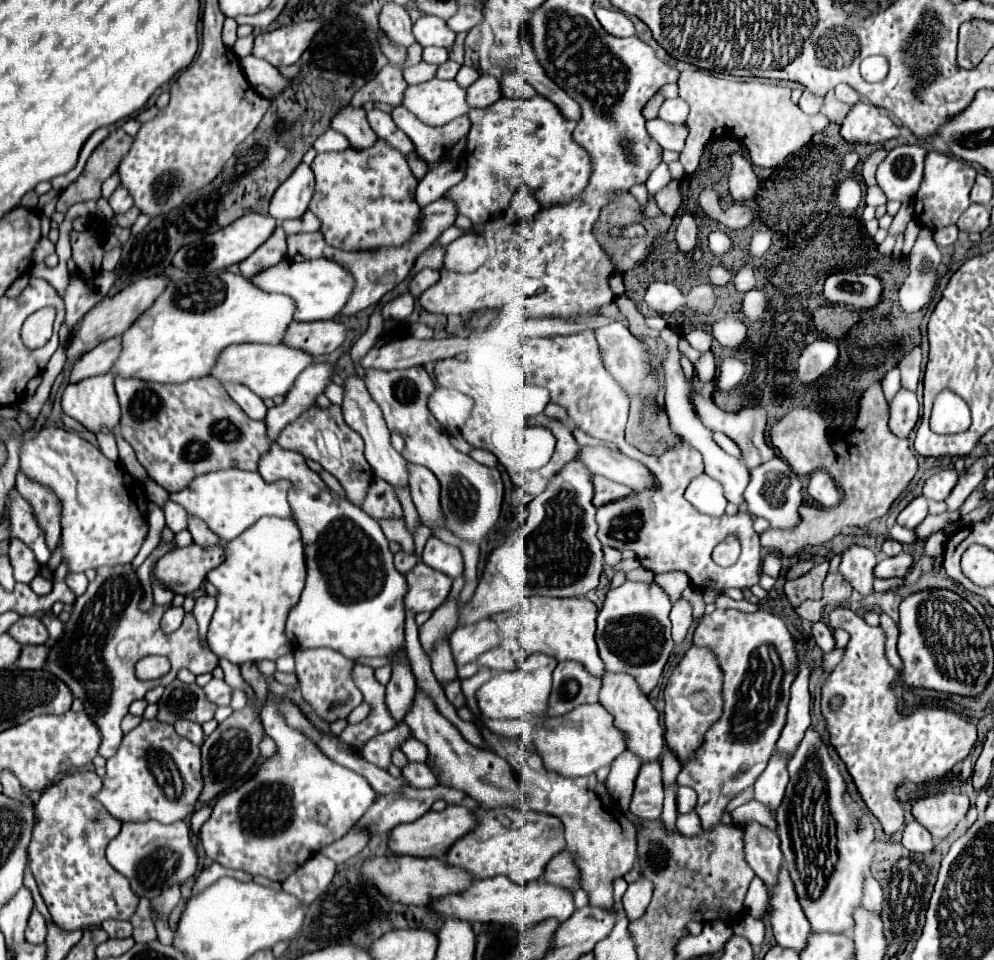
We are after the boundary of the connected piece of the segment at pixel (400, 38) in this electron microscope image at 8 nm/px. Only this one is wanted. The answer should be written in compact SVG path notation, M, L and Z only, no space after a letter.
M389 2L383 6L383 10L379 14L379 26L393 46L409 48L411 44L417 42L413 36L413 30L411 30L413 24L409 20L407 10L395 2Z

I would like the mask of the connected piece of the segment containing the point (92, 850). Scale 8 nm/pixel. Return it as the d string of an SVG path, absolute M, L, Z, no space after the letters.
M83 770L49 786L35 804L35 826L29 844L31 872L53 922L67 930L87 928L109 918L129 920L139 904L129 880L115 872L105 858L107 842L121 830L121 822L95 800L101 788L103 780L93 770Z

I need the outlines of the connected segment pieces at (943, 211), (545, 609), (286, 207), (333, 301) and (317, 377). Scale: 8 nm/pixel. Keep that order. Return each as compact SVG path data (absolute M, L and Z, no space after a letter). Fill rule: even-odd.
M931 150L925 158L923 182L921 182L921 188L913 202L915 204L915 220L929 230L939 230L949 224L955 224L957 218L961 216L961 212L967 210L971 204L969 192L973 188L975 176L977 176L977 170L969 162Z
M532 596L529 598L529 608L519 608L515 612L503 612L492 616L496 617L496 620L489 618L497 624L497 632L501 640L495 642L493 650L481 654L477 658L477 664L479 668L491 670L491 676L493 676L495 672L501 672L501 670L513 670L533 652L543 652L547 656L553 656L555 660L581 662L591 674L601 678L603 662L597 654L597 644L593 636L595 616L597 616L597 606L587 598ZM500 624L503 624L501 630Z
M299 164L299 168L277 188L269 214L275 216L277 220L287 220L287 218L299 218L305 214L311 198L315 194L315 176L311 166Z
M327 258L291 262L291 264L287 264L287 260L283 260L283 264L269 268L267 272L263 272L263 276L255 276L255 280L251 280L251 282L255 282L265 292L287 294L297 306L295 320L299 320L299 322L331 320L335 316L339 316L355 290L353 274L343 264L339 264L335 260L327 260Z
M333 362L313 364L311 368L307 368L307 372L303 372L303 376L299 376L295 388L291 388L291 392L285 396L285 402L281 406L273 406L271 410L267 410L265 426L271 442L277 440L279 432L287 424L297 420L303 412L307 412L317 402L317 396L323 394L327 384L331 384L335 376L335 368L337 364Z

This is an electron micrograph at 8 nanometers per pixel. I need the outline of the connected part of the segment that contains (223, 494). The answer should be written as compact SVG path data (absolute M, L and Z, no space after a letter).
M239 468L219 470L201 474L183 492L175 492L169 498L181 504L189 514L199 516L207 522L207 526L225 542L237 538L245 532L251 524L255 524L263 516L277 516L277 518L293 518L293 510L287 502L287 494L293 488L289 480L265 482L259 472L245 472Z

